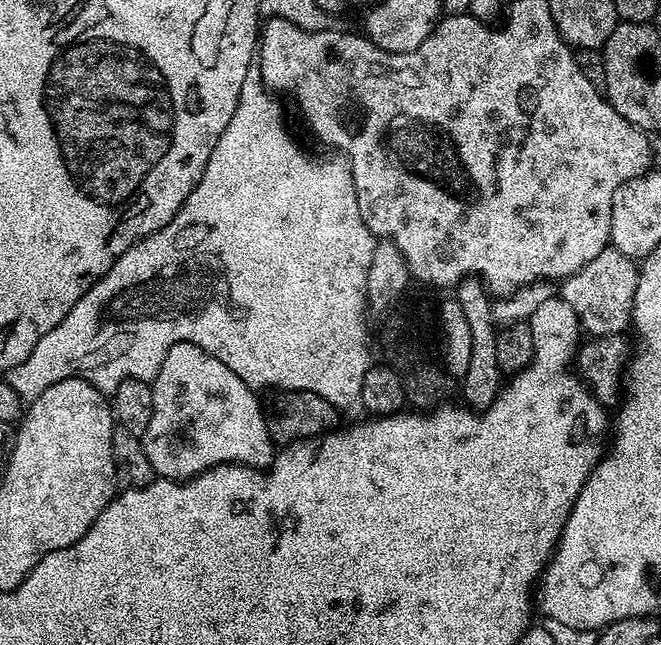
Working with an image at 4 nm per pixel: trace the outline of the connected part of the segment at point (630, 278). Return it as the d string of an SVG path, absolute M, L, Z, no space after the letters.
M607 247L593 261L562 283L561 299L574 310L581 329L591 337L625 333L631 325L632 304L637 292L639 267L629 256Z

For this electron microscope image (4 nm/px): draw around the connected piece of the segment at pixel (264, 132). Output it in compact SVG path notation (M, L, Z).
M249 78L242 86L242 94L238 98L238 106L234 110L234 118L222 130L222 138L218 138L218 146L210 154L210 162L206 162L206 170L202 178L194 186L194 190L186 198L180 212L162 230L142 238L126 254L122 254L110 266L106 275L96 284L50 330L50 334L42 334L38 338L38 346L30 350L30 354L21 364L14 366L10 373L12 389L20 395L21 401L31 402L42 394L54 382L62 382L66 378L74 378L90 382L105 394L110 394L124 380L155 380L162 366L162 358L170 350L170 346L190 342L206 354L214 354L218 362L230 366L242 382L246 382L253 390L287 390L289 392L309 392L318 394L326 402L337 406L356 404L362 390L362 378L366 378L366 370L370 367L368 360L368 324L364 321L367 305L367 270L370 269L371 258L377 244L377 237L362 222L362 214L358 214L358 198L354 190L354 178L348 161L336 154L324 156L321 160L311 160L298 145L292 141L290 133L284 129L284 120L280 117L280 108L276 105L277 97L265 89L259 79Z

